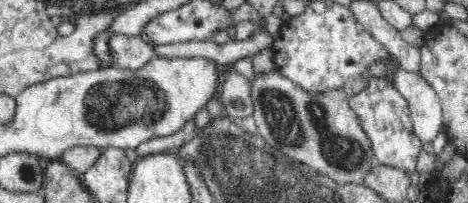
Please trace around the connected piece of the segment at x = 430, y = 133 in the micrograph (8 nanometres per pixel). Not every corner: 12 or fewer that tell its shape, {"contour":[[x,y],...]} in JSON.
{"contour":[[372,64],[374,79],[392,81],[409,106],[414,132],[430,148],[444,130],[442,103],[419,73]]}

